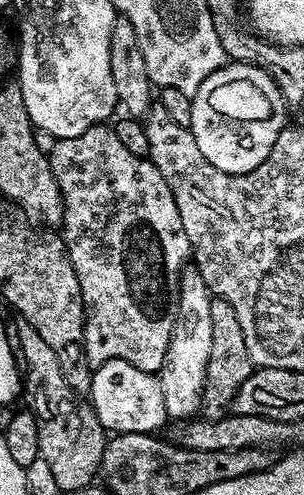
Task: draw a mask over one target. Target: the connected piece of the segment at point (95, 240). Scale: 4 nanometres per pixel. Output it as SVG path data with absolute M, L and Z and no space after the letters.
M108 124L91 126L82 136L57 138L51 143L48 163L64 197L62 237L74 264L84 301L84 347L92 367L110 360L126 360L142 372L156 374L166 360L166 348L176 323L176 296L180 275L192 258L192 245L182 228L178 204L170 184L149 157L134 155L118 140Z

